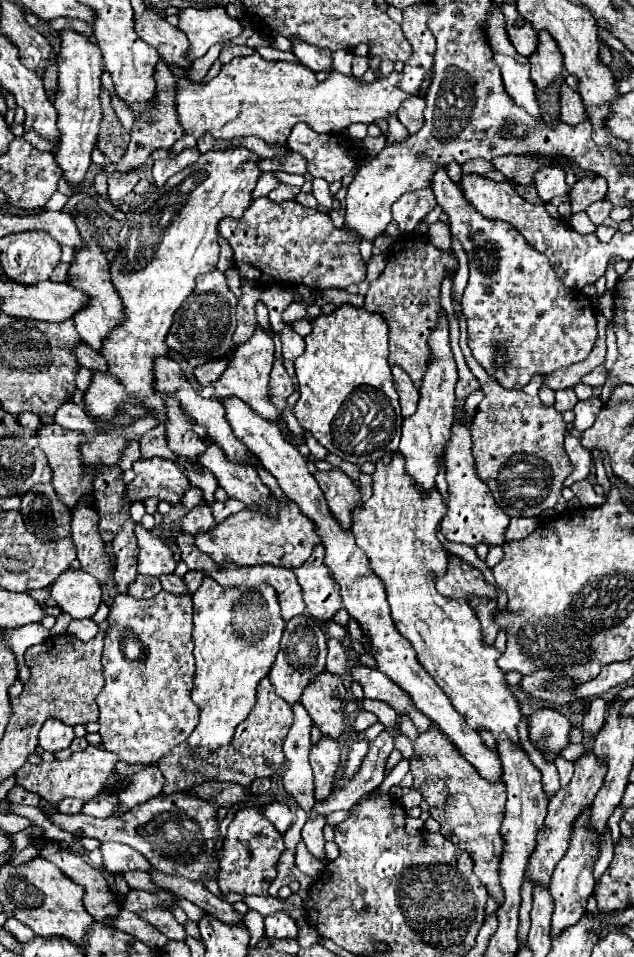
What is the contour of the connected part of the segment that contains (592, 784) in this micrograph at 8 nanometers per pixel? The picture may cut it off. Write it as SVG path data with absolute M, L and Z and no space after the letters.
M592 752L584 754L580 760L574 762L574 776L572 782L568 786L562 786L548 804L548 816L544 820L544 828L538 832L538 844L536 850L530 856L530 862L526 866L526 878L532 884L540 884L540 886L548 886L552 872L556 868L556 864L560 862L560 858L566 854L568 850L568 842L572 836L572 822L586 810L590 808L596 792L600 790L602 782L604 782L604 772L606 768L600 766L600 762L596 760L596 756Z

